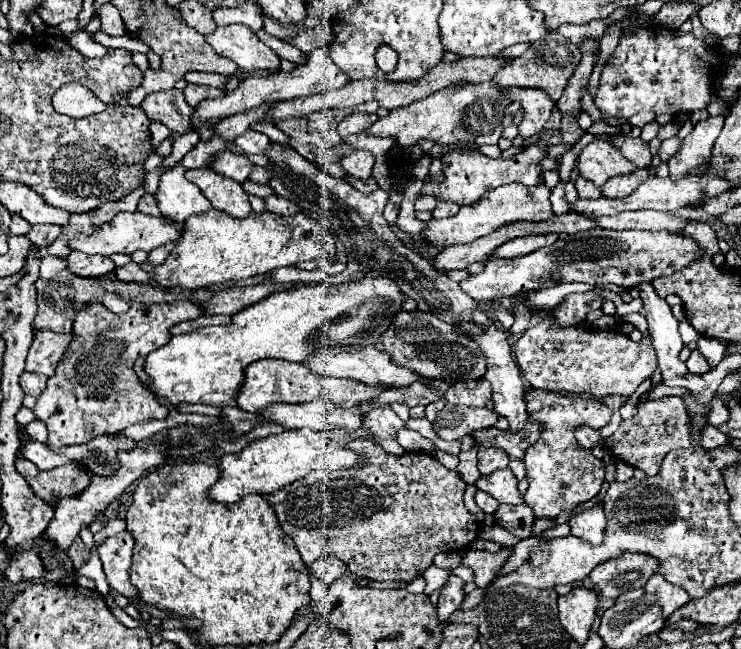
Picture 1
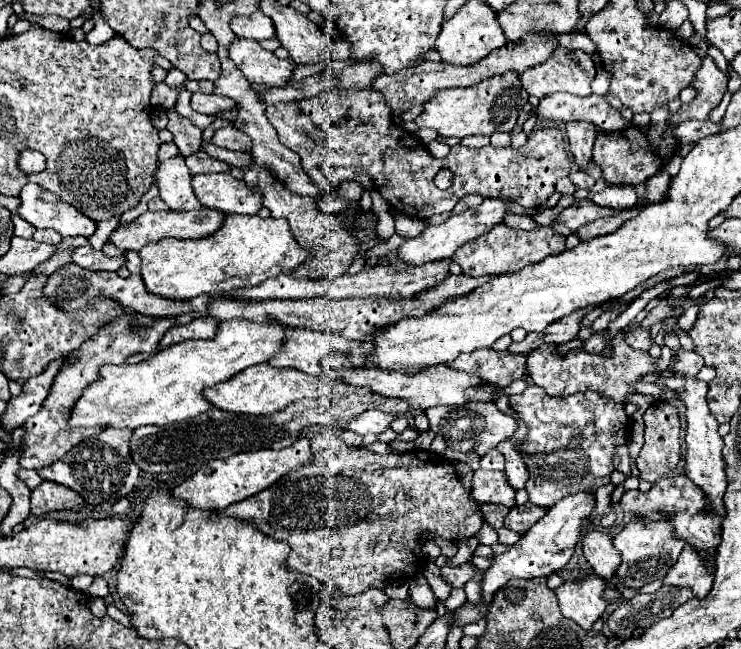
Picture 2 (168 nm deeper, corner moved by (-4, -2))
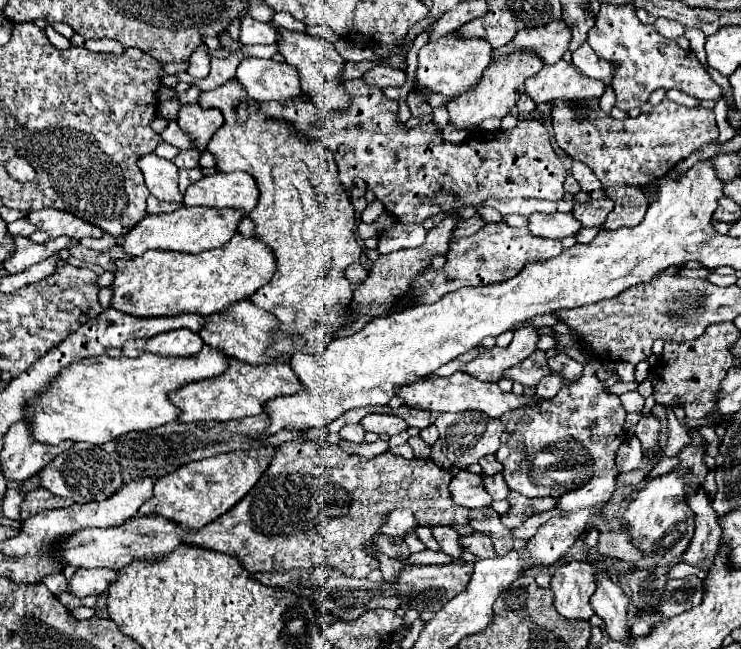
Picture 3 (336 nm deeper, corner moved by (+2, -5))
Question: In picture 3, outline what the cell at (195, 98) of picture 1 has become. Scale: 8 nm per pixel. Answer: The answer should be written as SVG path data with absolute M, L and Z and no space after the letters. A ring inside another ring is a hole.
M200 103L182 105L178 111L178 125L194 137L198 143L198 151L204 151L208 145L208 139L224 125L224 115L220 109L204 109Z

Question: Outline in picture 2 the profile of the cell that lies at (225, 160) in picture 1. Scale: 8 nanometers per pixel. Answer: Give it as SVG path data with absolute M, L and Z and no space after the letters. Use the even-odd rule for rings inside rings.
M204 150L188 156L186 166L190 168L192 176L196 176L196 174L212 174L212 172L228 172L228 164L210 158Z

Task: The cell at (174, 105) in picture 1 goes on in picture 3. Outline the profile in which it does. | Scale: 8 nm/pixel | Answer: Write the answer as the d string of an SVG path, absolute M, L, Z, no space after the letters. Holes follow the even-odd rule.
M180 151L172 161L180 169L192 169L192 167L198 167L198 159L200 159L200 151Z

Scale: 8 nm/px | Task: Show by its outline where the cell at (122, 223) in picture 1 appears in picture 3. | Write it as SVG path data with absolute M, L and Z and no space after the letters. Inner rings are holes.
M180 207L174 213L146 215L134 229L130 229L120 245L128 255L142 255L148 249L170 249L182 253L202 253L214 247L222 247L238 229L244 215L230 209L210 209L210 207Z

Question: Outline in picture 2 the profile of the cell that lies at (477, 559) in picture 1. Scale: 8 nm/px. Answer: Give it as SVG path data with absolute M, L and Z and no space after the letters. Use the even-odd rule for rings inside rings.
M460 564L460 566L442 566L442 578L452 588L464 588L464 584L474 576L476 568L472 564Z

